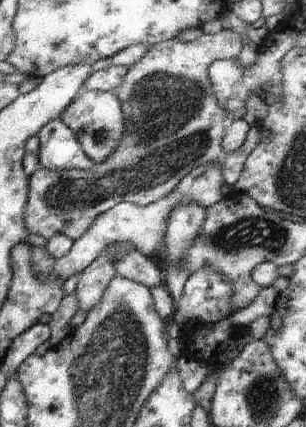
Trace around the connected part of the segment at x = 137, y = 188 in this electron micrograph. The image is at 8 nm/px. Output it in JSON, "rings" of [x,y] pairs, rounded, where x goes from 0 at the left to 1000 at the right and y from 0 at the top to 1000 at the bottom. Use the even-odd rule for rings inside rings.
{"rings":[[[735,68],[709,80],[663,80],[644,94],[605,103],[569,89],[493,108],[474,133],[418,159],[392,199],[366,213],[392,237],[408,290],[386,342],[337,382],[307,379],[307,393],[284,400],[121,393],[92,417],[92,473],[78,499],[88,536],[154,562],[190,546],[212,548],[239,564],[255,562],[297,532],[304,515],[369,480],[418,471],[467,485],[526,471],[585,436],[618,403],[654,386],[712,386],[729,424],[742,433],[771,433],[801,375],[840,344],[840,333],[801,333],[775,354],[732,351],[725,326],[739,314],[735,276],[745,262],[706,230],[680,162],[716,141],[768,143],[788,129],[794,108],[791,84]]]}

